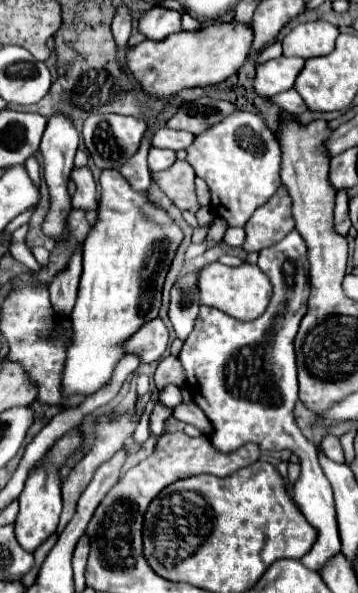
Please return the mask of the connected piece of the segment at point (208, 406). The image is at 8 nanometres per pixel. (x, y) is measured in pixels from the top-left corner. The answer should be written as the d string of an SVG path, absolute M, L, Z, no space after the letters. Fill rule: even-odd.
M292 230L278 244L262 250L258 268L270 278L274 288L264 314L252 322L240 322L216 308L202 306L178 360L184 366L186 388L190 390L192 400L204 410L214 426L210 440L216 450L228 454L254 442L264 450L288 448L300 458L302 474L294 484L292 494L306 520L318 530L318 540L302 558L302 564L312 572L320 572L330 558L340 554L340 538L332 488L318 464L318 452L314 444L302 436L292 416L294 402L298 400L294 336L306 314L310 294L308 258L302 236Z

